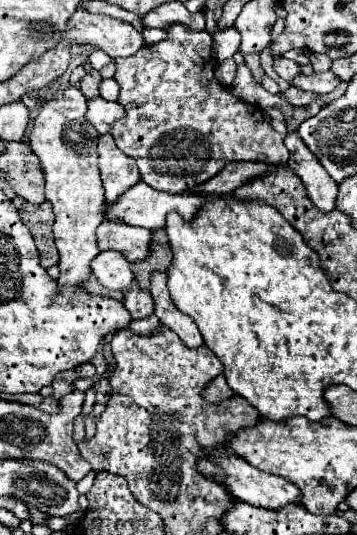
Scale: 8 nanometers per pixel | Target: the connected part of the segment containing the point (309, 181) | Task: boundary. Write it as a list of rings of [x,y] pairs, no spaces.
[[[297,132],[287,134],[285,146],[291,154],[287,164],[303,180],[311,202],[325,214],[333,212],[337,194],[339,194],[339,184],[333,178],[329,178],[329,174],[325,172],[321,162],[317,162],[313,152],[305,146],[305,142],[301,142]]]

